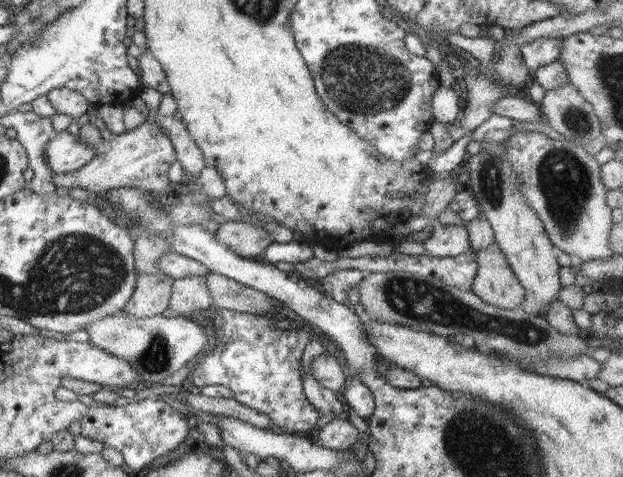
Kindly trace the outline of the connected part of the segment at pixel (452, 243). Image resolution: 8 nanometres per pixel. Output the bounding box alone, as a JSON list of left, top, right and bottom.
[423,224,472,257]

